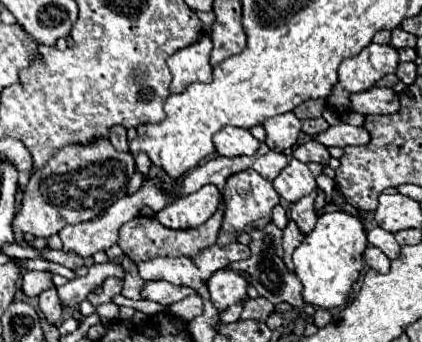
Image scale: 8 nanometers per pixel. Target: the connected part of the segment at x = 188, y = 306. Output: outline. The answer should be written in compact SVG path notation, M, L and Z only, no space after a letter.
M191 294L187 298L183 298L181 302L175 302L169 306L171 314L183 318L183 320L193 320L193 318L203 313L203 306L200 306L201 300L197 294Z

